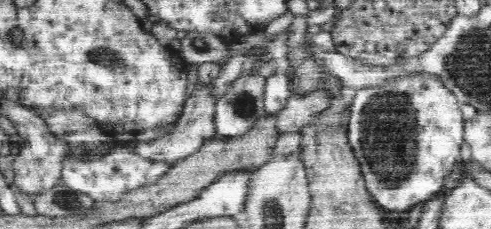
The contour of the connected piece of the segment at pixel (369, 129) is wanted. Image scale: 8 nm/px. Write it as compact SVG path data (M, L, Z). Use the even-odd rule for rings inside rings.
M432 75L404 76L399 78L398 81L386 82L386 84L380 84L380 86L358 90L351 105L350 126L347 127L347 130L350 132L350 146L353 147L353 154L356 155L360 163L361 174L364 177L369 196L372 196L378 202L378 206L382 206L382 208L386 208L390 212L402 212L406 208L413 208L414 204L418 204L418 202L424 203L424 200L428 200L432 194L440 193L444 188L446 178L456 168L457 162L461 160L460 146L462 146L462 142L465 139L464 122L462 111L460 111L460 105L456 101L455 95L450 90L447 90L446 86L443 86L443 83L438 81L438 78Z

